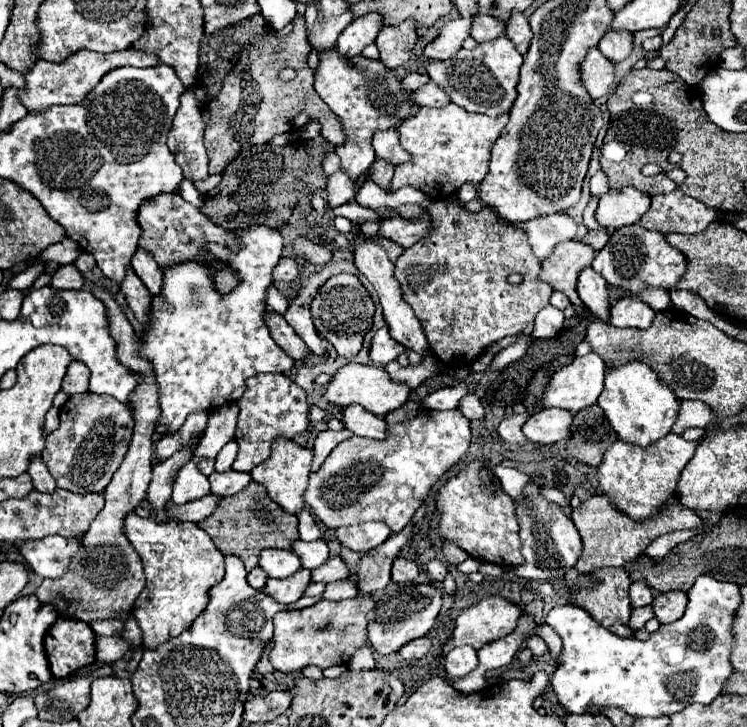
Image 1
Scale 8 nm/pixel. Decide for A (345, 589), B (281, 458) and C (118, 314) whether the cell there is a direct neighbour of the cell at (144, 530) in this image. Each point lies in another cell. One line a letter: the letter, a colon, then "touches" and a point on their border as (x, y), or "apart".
A: apart
B: apart
C: touches (138, 555)

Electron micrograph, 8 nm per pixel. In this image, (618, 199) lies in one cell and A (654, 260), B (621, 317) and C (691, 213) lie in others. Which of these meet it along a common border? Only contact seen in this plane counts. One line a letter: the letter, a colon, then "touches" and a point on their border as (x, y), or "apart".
A: touches (624, 225)
B: apart
C: touches (646, 210)

